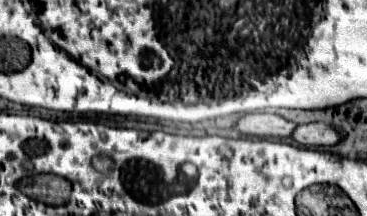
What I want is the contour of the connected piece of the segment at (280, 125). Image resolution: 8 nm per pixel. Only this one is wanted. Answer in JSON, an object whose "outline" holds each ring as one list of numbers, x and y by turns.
{"outline":[[245,114,237,122,237,130,249,136,259,136,259,138,289,138,293,136,293,130,297,124,277,116,277,114]]}

